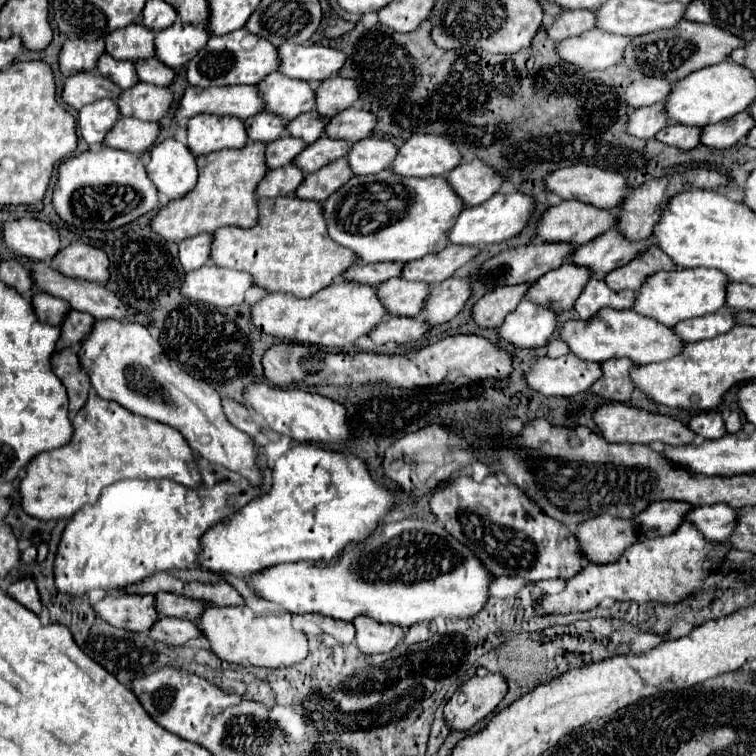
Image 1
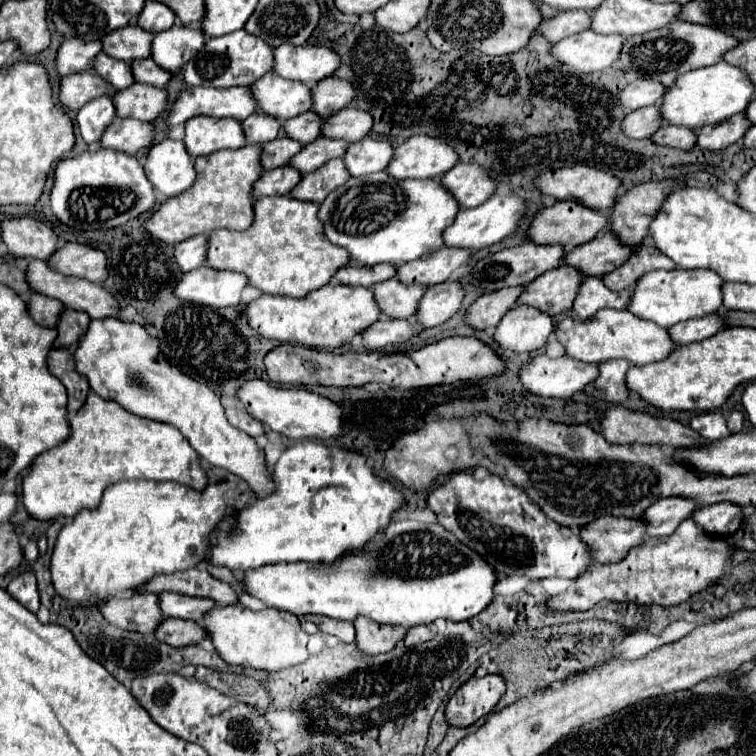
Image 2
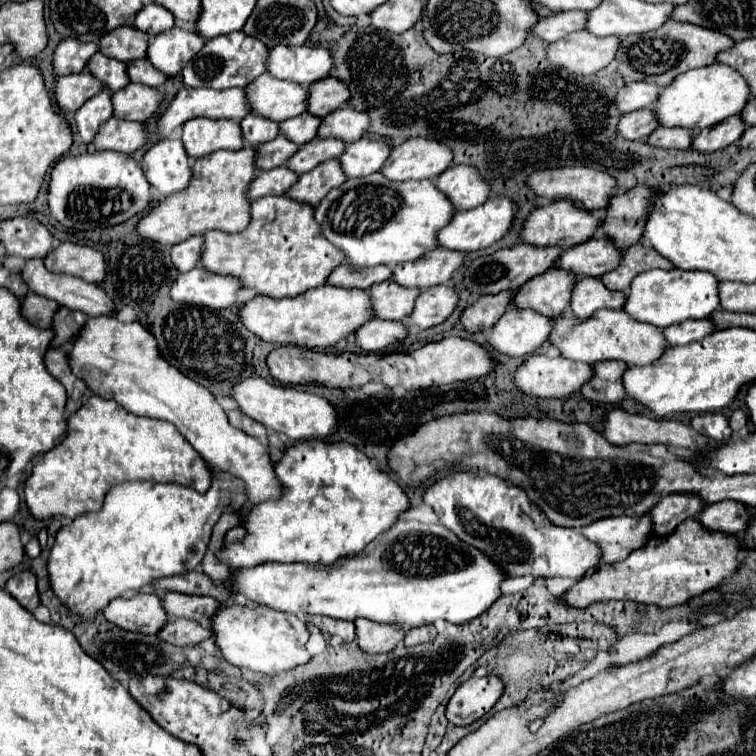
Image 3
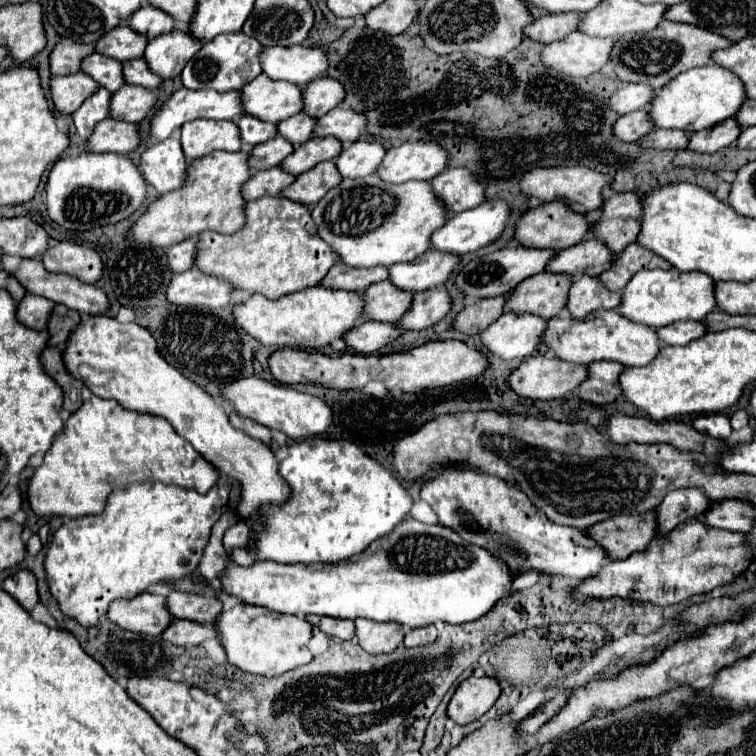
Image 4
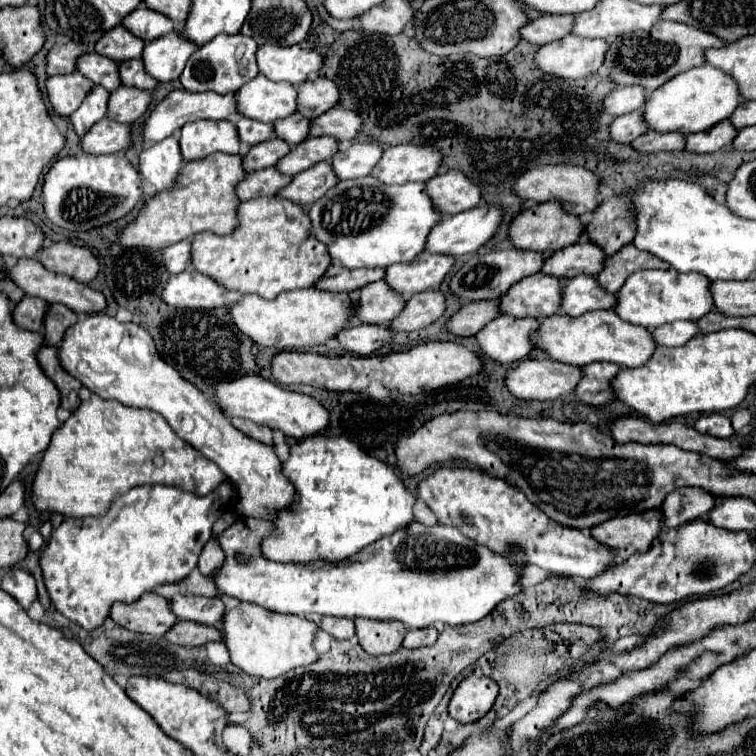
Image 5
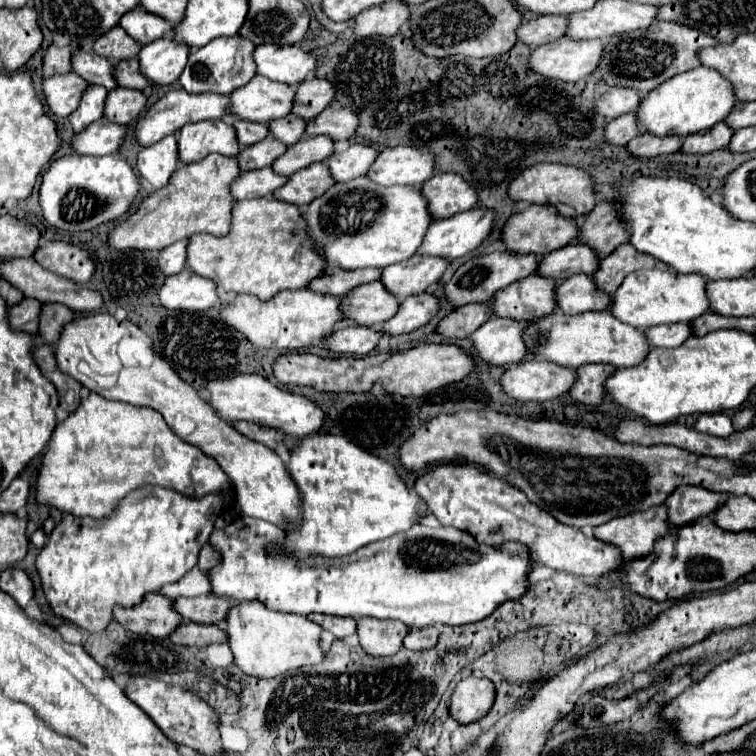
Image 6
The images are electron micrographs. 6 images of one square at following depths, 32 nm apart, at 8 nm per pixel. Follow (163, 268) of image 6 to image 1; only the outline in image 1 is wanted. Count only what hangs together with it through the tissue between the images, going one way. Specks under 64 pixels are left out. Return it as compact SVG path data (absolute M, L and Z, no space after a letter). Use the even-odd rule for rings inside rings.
M198 234L198 236L182 240L178 244L178 260L182 262L184 272L196 270L208 262L210 242L212 242L210 234Z

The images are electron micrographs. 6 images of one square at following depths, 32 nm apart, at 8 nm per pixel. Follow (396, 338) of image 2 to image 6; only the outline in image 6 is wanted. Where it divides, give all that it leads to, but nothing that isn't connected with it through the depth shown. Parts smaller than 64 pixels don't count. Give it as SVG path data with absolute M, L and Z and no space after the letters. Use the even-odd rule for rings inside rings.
M346 326L334 330L330 336L322 340L322 346L330 352L338 354L350 354L350 356L364 356L370 354L382 332L374 328L362 328L362 326Z

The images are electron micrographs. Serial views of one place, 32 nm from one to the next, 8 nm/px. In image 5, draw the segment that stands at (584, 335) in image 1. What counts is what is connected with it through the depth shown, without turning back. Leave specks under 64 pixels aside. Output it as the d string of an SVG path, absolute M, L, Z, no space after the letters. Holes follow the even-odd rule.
M596 310L596 312L586 312L584 316L578 318L560 316L560 314L548 316L540 322L540 328L532 332L530 340L536 352L546 354L550 360L562 364L586 366L592 362L612 362L618 364L620 368L624 366L634 368L644 364L656 348L652 336L648 334L650 330L620 320L612 310Z

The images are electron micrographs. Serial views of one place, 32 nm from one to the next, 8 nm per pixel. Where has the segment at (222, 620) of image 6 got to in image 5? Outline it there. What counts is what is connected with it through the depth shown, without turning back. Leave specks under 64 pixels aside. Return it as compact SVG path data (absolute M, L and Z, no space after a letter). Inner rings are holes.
M176 594L170 600L170 608L172 612L176 612L176 616L180 620L192 620L198 624L208 624L208 626L222 626L222 618L226 612L226 606L222 602L220 596L182 596Z

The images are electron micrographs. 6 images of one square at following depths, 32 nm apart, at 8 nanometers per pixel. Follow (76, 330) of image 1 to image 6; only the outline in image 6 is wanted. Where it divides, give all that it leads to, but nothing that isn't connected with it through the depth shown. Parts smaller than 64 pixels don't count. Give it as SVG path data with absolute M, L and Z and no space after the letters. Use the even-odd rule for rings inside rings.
M42 304L38 334L48 342L56 342L62 326L74 318L74 312L64 304Z

